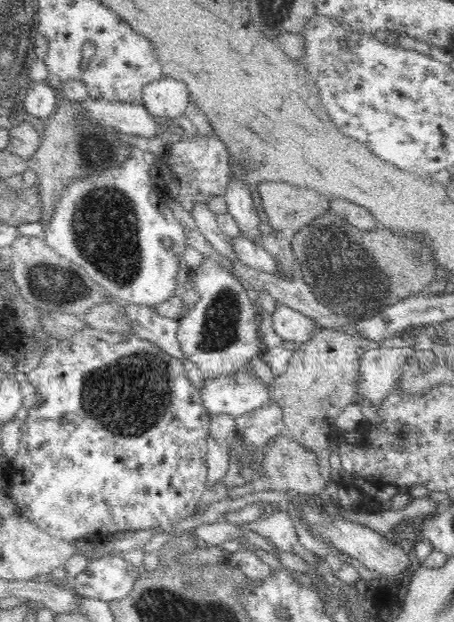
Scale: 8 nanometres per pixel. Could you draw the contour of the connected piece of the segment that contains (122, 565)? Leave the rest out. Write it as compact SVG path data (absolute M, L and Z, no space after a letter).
M109 555L89 561L87 569L72 579L72 585L78 596L114 603L132 593L142 573L130 561Z

